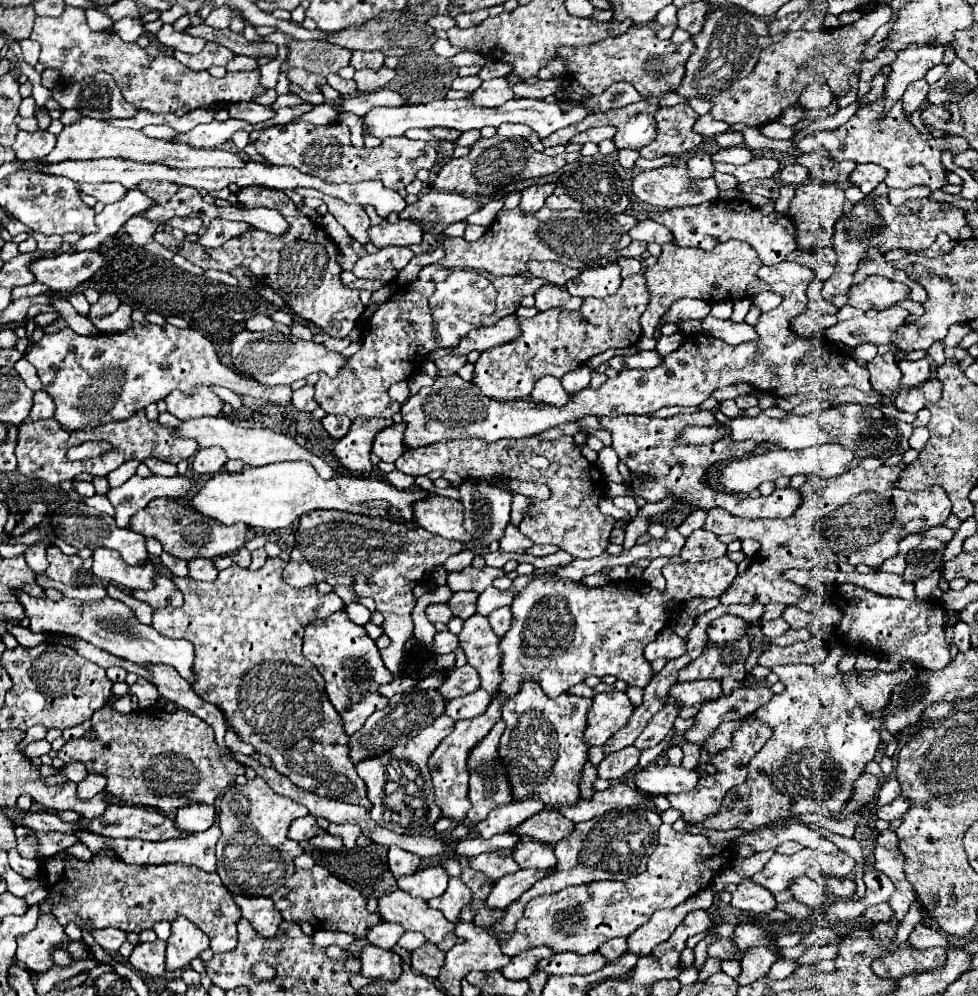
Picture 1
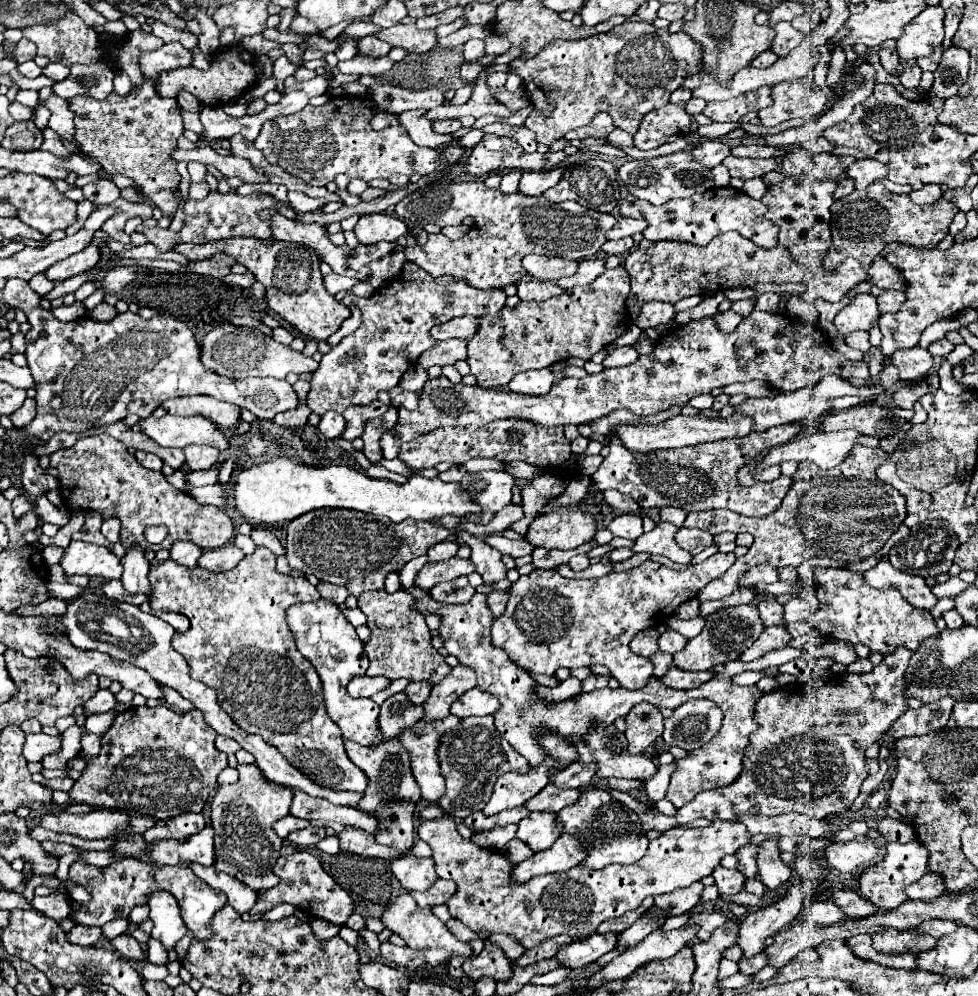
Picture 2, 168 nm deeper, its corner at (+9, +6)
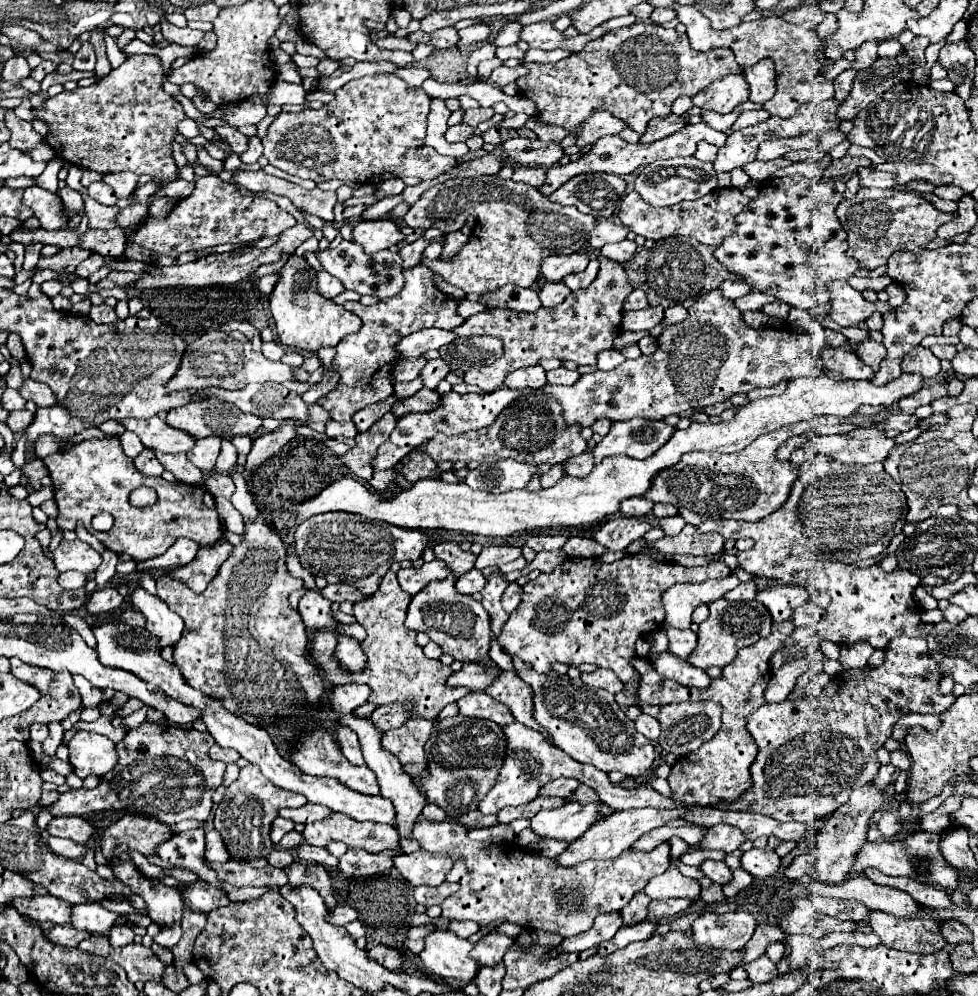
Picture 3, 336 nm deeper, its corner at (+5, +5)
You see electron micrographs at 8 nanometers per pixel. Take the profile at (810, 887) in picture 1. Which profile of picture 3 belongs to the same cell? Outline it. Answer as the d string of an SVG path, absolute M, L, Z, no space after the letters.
M753 847L741 855L741 867L753 877L767 879L779 871L779 855L769 847Z

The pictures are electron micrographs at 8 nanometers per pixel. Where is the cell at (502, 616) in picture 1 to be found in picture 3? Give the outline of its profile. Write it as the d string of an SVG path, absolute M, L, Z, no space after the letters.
M509 583L503 593L503 609L507 613L513 613L519 603L521 603L521 587L517 583Z

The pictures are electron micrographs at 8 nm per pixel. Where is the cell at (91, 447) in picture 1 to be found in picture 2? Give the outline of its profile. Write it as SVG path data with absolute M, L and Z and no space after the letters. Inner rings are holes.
M107 434L81 438L75 446L53 452L51 466L59 470L59 490L71 510L97 510L103 518L117 516L121 520L121 544L125 548L139 544L145 550L169 550L173 542L189 540L203 550L213 550L229 544L235 534L231 518L221 508L199 504L187 492L173 488L161 472L137 464L135 456L129 454L119 440L113 440ZM157 524L167 526L169 534L161 544L149 544L143 530Z

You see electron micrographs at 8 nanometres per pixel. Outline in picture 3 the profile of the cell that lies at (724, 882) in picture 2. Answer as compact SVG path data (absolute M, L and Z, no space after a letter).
M705 859L699 869L703 871L705 877L709 877L713 883L725 885L731 881L731 869L725 865L725 861L713 861L713 859Z

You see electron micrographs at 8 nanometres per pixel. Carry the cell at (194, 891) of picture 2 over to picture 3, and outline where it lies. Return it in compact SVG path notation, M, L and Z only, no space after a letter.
M197 879L195 885L187 885L187 889L181 891L181 895L183 895L183 901L189 905L189 909L199 911L199 913L211 913L213 909L231 903L225 891L201 879Z

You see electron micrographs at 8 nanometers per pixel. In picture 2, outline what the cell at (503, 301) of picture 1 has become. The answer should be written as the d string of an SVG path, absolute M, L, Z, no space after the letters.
M405 262L403 272L385 288L373 292L369 298L347 296L341 300L347 306L355 304L363 314L363 322L353 334L345 336L323 356L317 372L313 372L311 378L307 406L323 416L327 410L335 410L341 414L353 404L371 404L373 400L377 400L379 390L397 386L403 372L437 342L429 338L433 326L451 318L493 316L505 306L505 300L507 294L501 288L477 290L463 280L453 280L451 276L433 278L417 264Z

